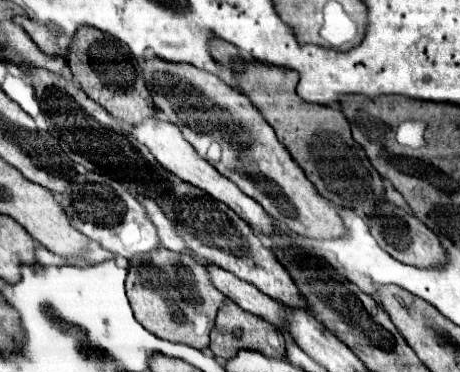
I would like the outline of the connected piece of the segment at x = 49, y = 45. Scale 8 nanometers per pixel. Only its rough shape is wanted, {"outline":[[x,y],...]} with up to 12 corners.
{"outline":[[19,17],[17,23],[41,51],[65,55],[49,27]]}

